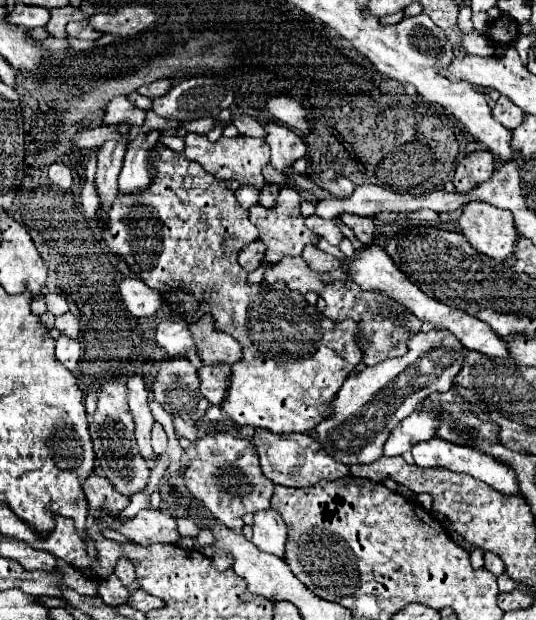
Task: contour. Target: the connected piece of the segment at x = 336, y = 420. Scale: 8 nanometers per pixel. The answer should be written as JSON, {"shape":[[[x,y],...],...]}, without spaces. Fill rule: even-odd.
{"shape":[[[430,330],[428,334],[418,332],[408,340],[408,354],[402,358],[388,358],[380,364],[366,366],[358,374],[350,374],[342,388],[338,390],[336,398],[330,402],[328,416],[314,428],[312,438],[338,462],[352,466],[352,464],[370,464],[382,456],[384,440],[390,436],[392,428],[396,428],[406,416],[410,416],[416,406],[432,392],[448,392],[452,388],[454,376],[460,372],[464,362],[462,344],[452,336],[448,330]]]}

